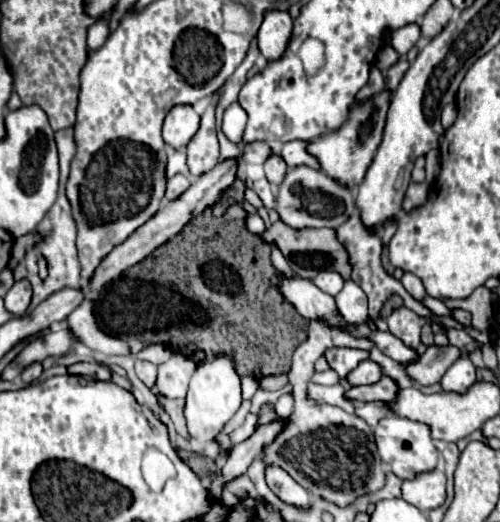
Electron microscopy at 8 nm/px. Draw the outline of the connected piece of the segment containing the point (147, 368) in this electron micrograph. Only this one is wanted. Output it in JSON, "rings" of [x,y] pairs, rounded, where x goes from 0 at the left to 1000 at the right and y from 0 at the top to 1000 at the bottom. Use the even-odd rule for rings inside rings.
{"rings":[[[270,692],[270,715],[294,741],[302,741],[302,734],[310,734],[310,711],[314,711],[314,699],[306,699],[298,692]]]}

